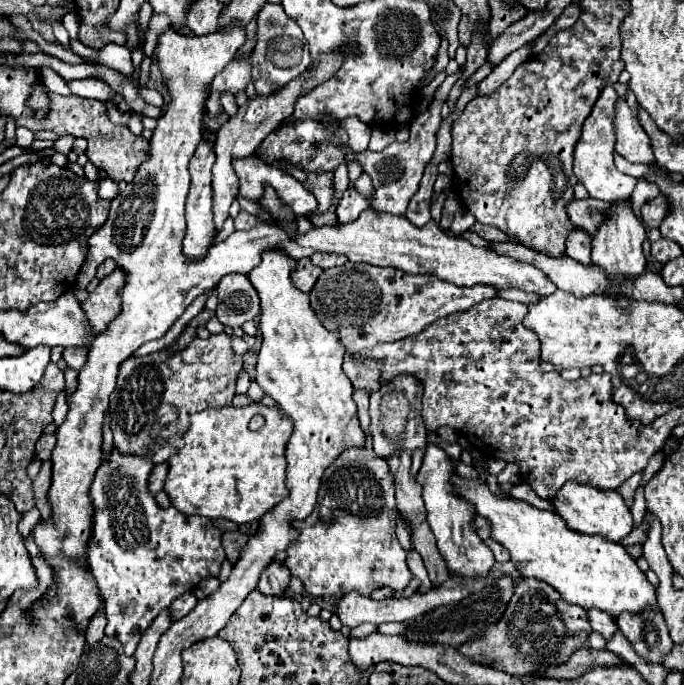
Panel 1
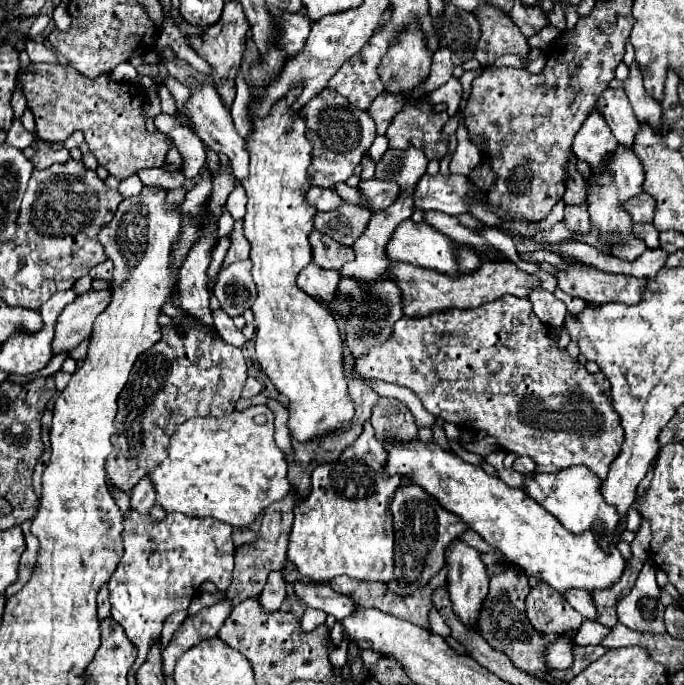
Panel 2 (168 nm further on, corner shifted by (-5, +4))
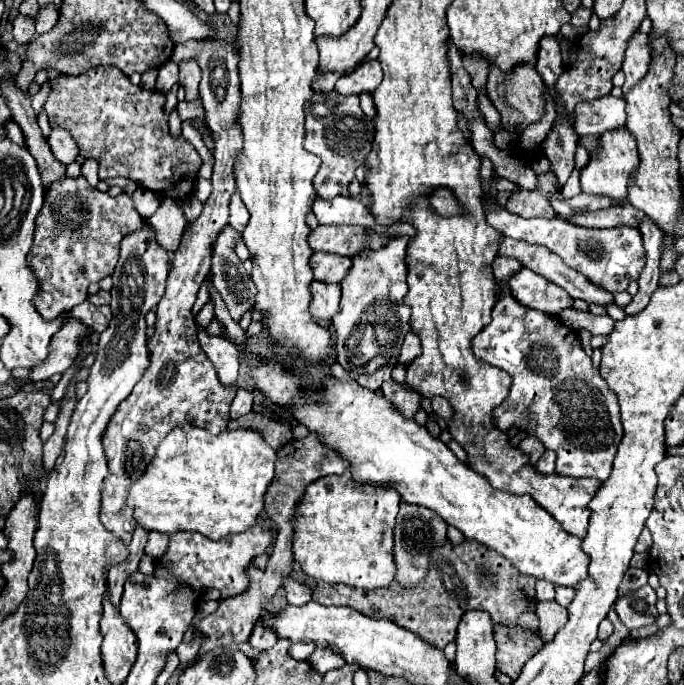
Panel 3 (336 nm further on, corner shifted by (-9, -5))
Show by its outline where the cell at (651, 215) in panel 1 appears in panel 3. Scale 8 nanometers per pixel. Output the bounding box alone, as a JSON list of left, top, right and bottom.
[569,202,645,228]

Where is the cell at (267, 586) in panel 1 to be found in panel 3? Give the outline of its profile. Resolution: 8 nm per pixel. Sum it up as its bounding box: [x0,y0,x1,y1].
[249,622,277,650]

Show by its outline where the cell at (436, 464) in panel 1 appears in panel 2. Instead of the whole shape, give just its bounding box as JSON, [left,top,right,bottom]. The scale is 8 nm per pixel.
[447,539,489,629]

